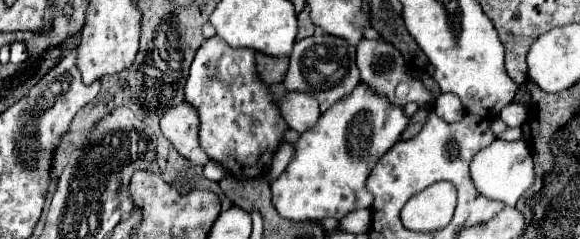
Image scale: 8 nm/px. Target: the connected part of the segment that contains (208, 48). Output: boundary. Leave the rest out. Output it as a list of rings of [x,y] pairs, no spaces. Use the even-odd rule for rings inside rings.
[[[220,37],[206,39],[190,65],[186,101],[198,109],[200,143],[212,161],[222,163],[234,177],[260,177],[270,167],[288,125],[268,93],[268,85],[256,77],[252,49],[232,49]]]

